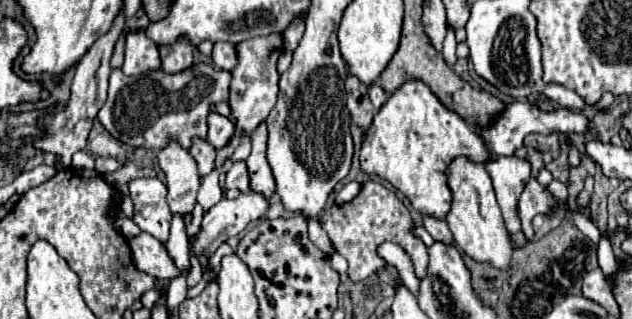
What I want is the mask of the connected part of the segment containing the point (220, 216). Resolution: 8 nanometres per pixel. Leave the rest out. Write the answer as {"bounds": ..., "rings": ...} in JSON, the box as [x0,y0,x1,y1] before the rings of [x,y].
{"bounds":[192,192,268,274],"rings":[[[248,192],[248,194],[242,194],[238,200],[228,200],[228,198],[222,198],[216,206],[212,206],[204,218],[202,218],[202,226],[198,230],[198,234],[194,234],[192,238],[192,254],[198,258],[198,254],[206,254],[206,274],[212,272],[212,266],[210,266],[210,258],[212,254],[218,250],[218,246],[222,242],[226,242],[230,236],[236,236],[240,234],[250,222],[258,220],[266,210],[268,210],[268,200],[260,194],[254,194],[254,192]]]}

